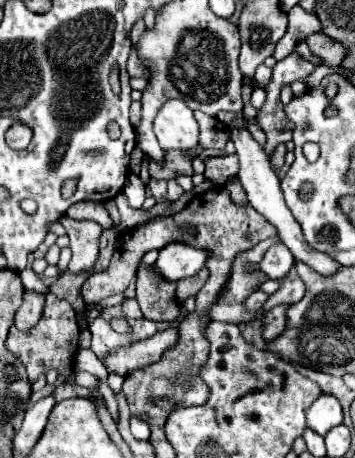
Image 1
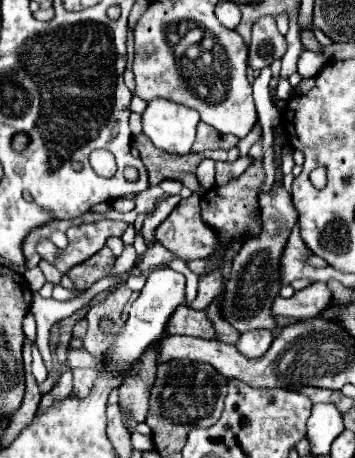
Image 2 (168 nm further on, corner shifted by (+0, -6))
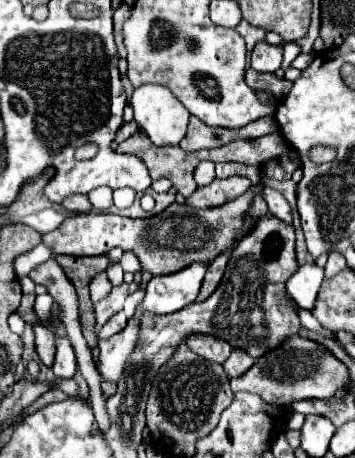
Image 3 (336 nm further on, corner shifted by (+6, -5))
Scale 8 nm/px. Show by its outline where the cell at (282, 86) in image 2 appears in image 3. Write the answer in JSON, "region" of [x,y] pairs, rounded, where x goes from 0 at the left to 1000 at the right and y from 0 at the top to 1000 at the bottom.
{"region":[[[831,92],[794,94],[797,135],[794,151],[808,153],[825,131],[848,116],[848,105]]]}

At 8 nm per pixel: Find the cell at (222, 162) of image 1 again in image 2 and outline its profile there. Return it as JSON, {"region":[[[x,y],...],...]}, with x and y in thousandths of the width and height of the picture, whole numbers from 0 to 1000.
{"region":[[[704,341],[670,345],[659,354],[608,354],[608,406],[631,406],[654,389],[676,384],[704,362],[704,354],[710,354]]]}

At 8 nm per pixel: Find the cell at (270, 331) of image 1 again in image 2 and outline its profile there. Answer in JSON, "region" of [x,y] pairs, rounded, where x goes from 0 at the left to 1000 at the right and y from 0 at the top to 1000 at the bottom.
{"region":[[[710,721],[676,734],[676,747],[665,760],[699,782],[727,782],[761,760],[766,742],[772,742],[766,721]]]}

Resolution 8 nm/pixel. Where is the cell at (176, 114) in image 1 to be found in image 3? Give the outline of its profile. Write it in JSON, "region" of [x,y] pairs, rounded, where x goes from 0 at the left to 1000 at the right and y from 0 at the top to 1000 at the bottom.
{"region":[[[428,181],[383,190],[366,225],[377,264],[417,290],[434,317],[501,317],[524,295],[535,247],[473,190]]]}

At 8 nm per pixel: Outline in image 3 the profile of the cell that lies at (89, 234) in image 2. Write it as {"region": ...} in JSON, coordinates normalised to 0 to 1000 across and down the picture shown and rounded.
{"region":[[[687,421],[670,434],[631,443],[625,452],[580,452],[541,456],[530,448],[485,443],[456,465],[417,478],[361,478],[315,465],[242,465],[186,478],[163,500],[124,513],[124,531],[152,544],[152,557],[293,557],[315,539],[338,539],[344,548],[372,548],[389,561],[406,592],[423,600],[479,600],[513,592],[535,574],[592,574],[614,552],[637,548],[637,539],[659,539],[682,517],[693,517],[715,487],[682,487],[682,469],[704,456],[704,434],[715,426]]]}

